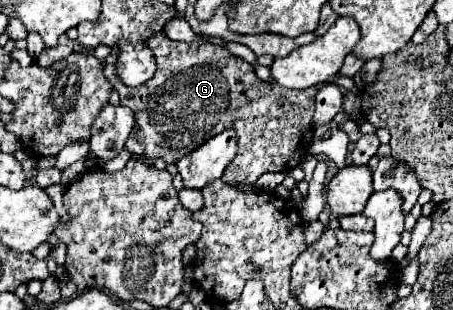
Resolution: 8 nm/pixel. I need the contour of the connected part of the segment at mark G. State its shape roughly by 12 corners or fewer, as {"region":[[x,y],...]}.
{"region":[[156,32],[158,70],[126,88],[134,156],[166,164],[226,128],[222,176],[254,186],[310,148],[316,86],[262,82],[214,44]]}

